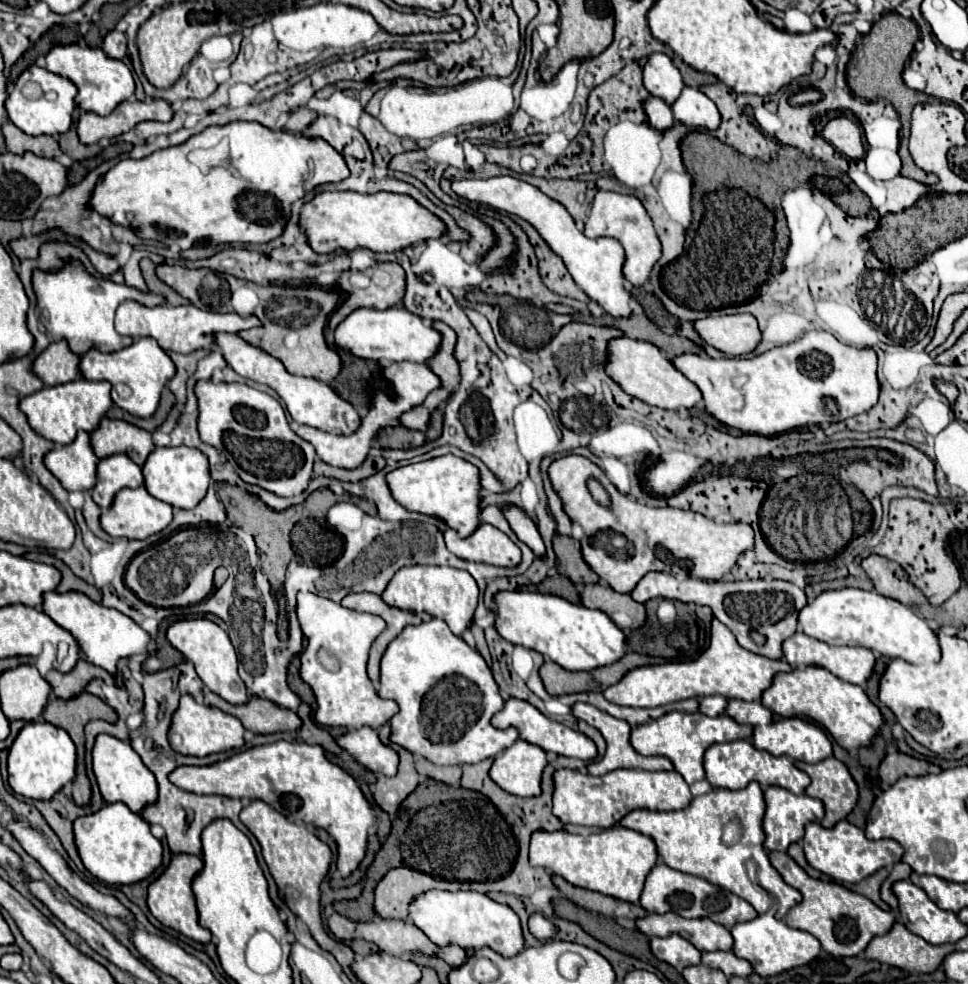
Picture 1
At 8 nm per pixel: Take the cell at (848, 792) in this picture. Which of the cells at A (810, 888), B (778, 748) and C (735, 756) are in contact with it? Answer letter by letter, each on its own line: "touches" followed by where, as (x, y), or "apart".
A: apart
B: touches (814, 762)
C: touches (803, 772)

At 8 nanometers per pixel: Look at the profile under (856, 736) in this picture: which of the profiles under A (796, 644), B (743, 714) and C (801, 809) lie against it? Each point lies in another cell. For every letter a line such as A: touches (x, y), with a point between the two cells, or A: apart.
A: touches (829, 672)
B: touches (767, 708)
C: apart

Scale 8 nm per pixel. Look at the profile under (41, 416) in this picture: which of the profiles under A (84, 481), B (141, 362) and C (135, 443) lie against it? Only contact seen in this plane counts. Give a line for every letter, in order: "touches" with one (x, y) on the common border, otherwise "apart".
A: touches (73, 439)
B: touches (100, 380)
C: touches (97, 425)

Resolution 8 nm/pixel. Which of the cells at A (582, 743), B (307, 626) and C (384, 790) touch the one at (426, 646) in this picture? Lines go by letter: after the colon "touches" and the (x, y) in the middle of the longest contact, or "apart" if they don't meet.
A: touches (500, 728)
B: touches (391, 700)
C: touches (407, 750)

